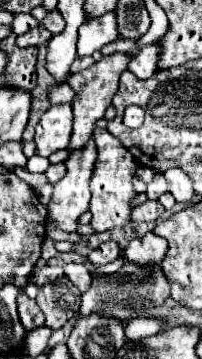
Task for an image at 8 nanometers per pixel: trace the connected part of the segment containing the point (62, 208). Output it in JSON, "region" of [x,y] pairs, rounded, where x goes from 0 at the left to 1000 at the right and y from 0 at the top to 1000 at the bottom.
{"region":[[[460,390],[401,423],[332,440],[332,490],[262,518],[262,552],[233,568],[233,602],[312,646],[381,646],[381,618],[441,585],[441,501],[480,423]]]}

